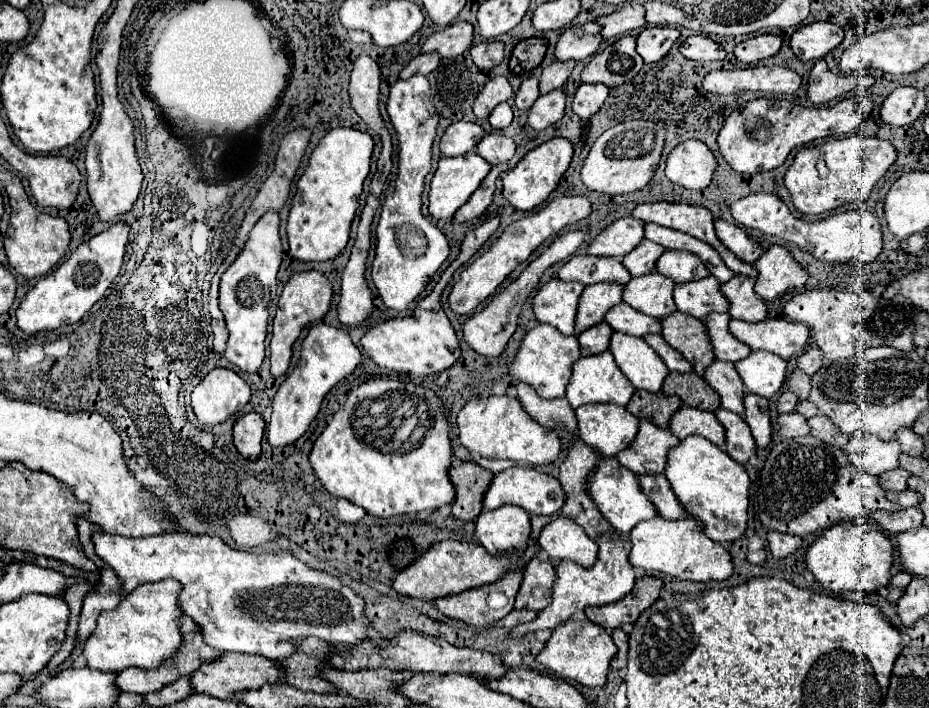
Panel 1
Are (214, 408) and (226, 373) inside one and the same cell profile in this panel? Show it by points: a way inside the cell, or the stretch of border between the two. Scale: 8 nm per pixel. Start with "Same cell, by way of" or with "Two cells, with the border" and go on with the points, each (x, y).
Same cell, by way of (213, 392)

